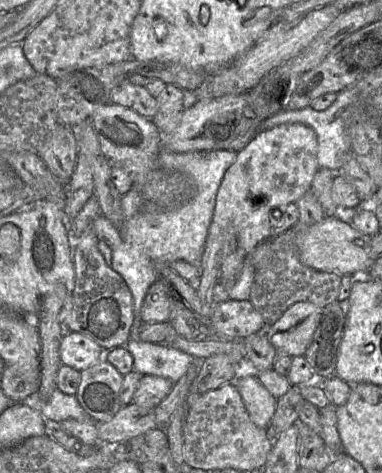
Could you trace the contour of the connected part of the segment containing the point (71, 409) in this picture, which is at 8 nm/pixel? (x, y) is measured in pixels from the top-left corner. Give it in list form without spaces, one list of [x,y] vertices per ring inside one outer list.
[[[56,388],[49,400],[43,400],[38,393],[32,394],[21,403],[37,410],[46,420],[63,421],[75,419],[82,422],[94,422],[81,407],[76,396],[62,393]]]

